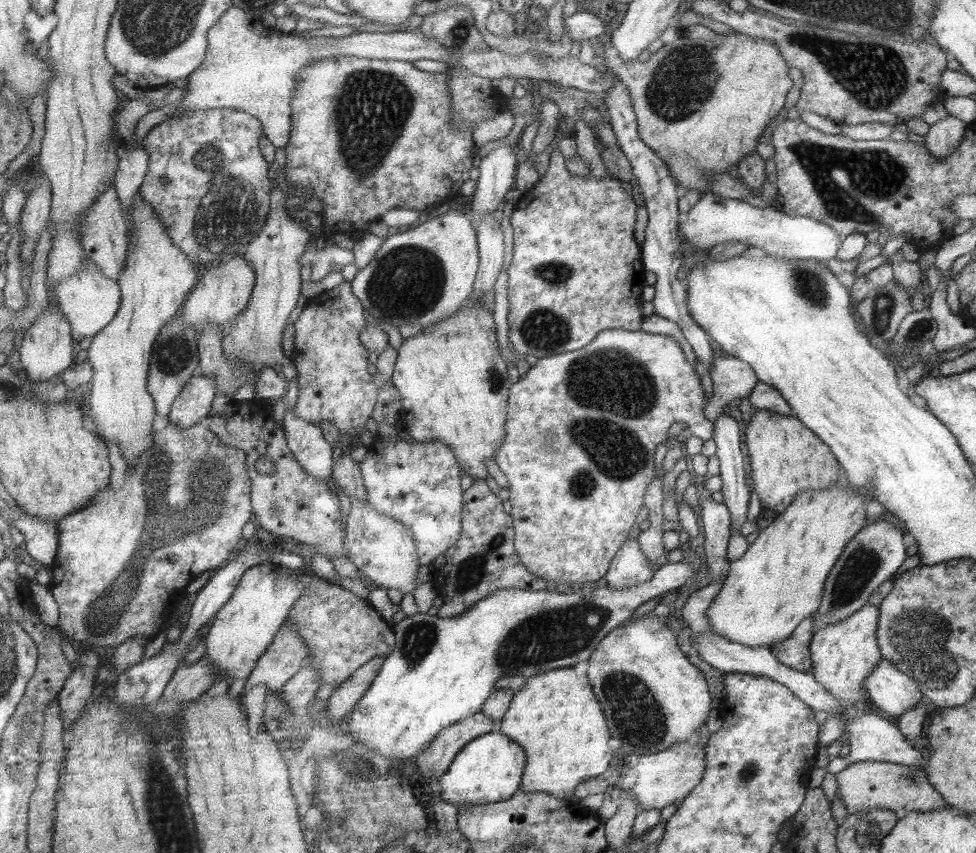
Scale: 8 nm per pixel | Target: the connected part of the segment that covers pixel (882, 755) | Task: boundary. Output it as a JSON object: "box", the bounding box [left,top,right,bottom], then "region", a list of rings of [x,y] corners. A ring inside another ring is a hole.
{"box":[825,708,926,775],"region":[[[869,708],[865,710],[865,714],[860,718],[845,720],[843,737],[850,747],[850,752],[845,758],[837,756],[832,759],[825,767],[828,773],[835,775],[849,764],[857,762],[889,762],[890,764],[919,768],[923,771],[924,762],[926,762],[924,752],[917,751],[905,742],[903,734],[897,729],[893,719],[884,717],[880,713],[874,713]]]}

